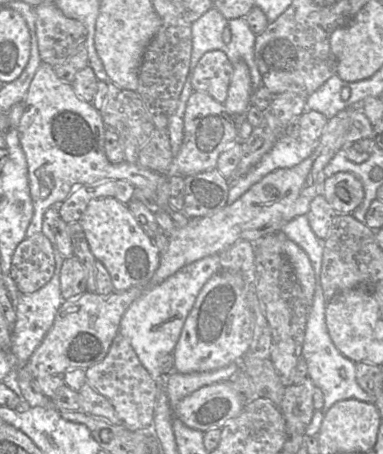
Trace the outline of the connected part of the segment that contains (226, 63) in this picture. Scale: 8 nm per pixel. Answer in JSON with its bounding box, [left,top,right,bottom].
[192,51,233,104]

